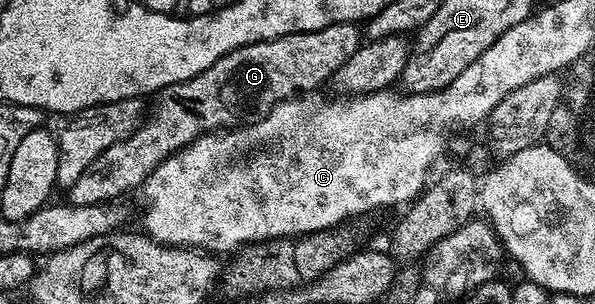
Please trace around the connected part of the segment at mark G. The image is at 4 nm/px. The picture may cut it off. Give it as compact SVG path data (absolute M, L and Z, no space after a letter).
M335 24L313 32L259 40L257 44L247 44L220 56L214 66L186 82L160 89L140 127L124 139L116 140L110 150L102 150L102 154L86 166L82 178L67 189L67 199L78 206L115 201L123 192L139 189L163 160L181 152L200 136L262 122L278 104L292 98L288 96L308 92L327 80L329 83L346 58L360 47L362 36L356 30L356 24Z

